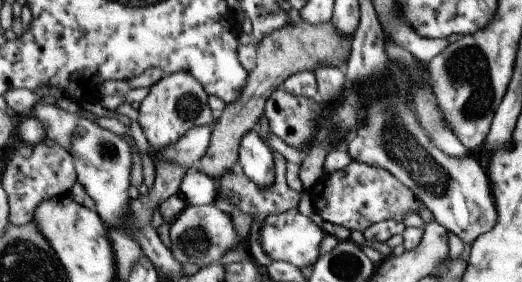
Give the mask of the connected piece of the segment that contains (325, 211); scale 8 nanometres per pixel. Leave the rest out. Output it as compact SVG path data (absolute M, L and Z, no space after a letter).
M349 161L345 168L321 176L306 193L310 197L313 212L327 221L330 227L343 226L349 232L363 232L372 224L386 220L402 222L407 213L418 214L424 208L415 193L403 186L390 172L359 161Z

